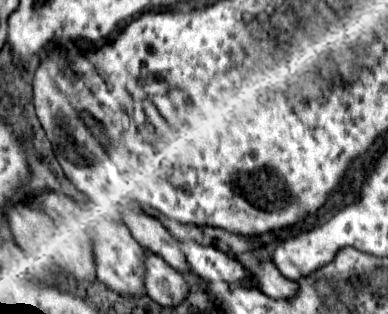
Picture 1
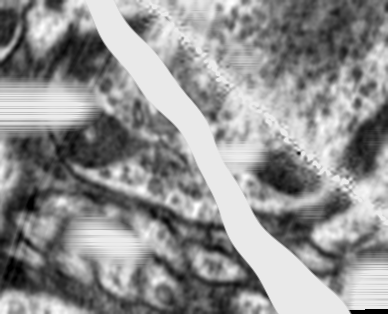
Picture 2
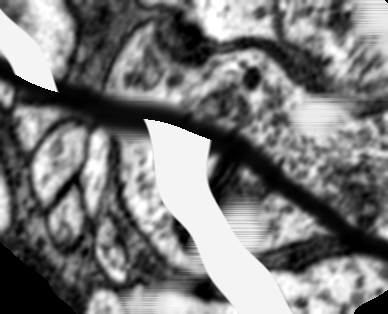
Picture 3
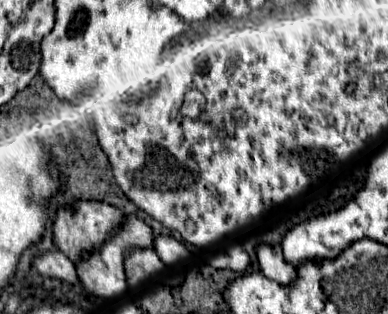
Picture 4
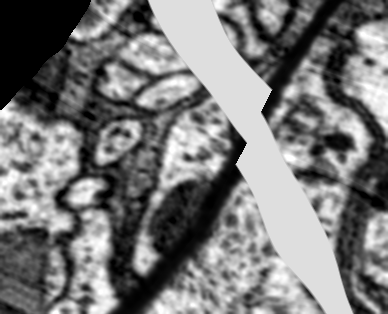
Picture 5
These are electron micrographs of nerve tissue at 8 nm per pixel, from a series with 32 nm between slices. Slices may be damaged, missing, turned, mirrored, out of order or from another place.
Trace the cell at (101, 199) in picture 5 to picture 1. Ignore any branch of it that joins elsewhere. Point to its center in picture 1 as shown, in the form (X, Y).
(273, 284)

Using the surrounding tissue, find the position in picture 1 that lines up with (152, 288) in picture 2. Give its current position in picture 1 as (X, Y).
(151, 279)

